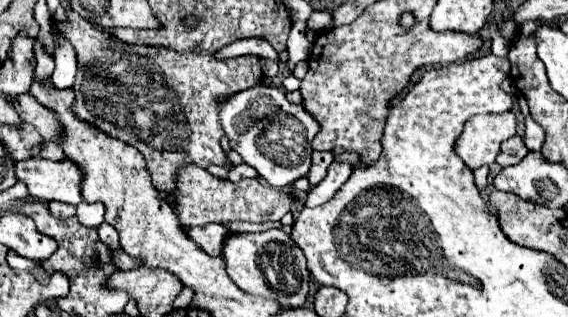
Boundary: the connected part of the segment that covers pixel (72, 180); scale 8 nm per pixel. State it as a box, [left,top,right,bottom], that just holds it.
[16,158,82,205]

